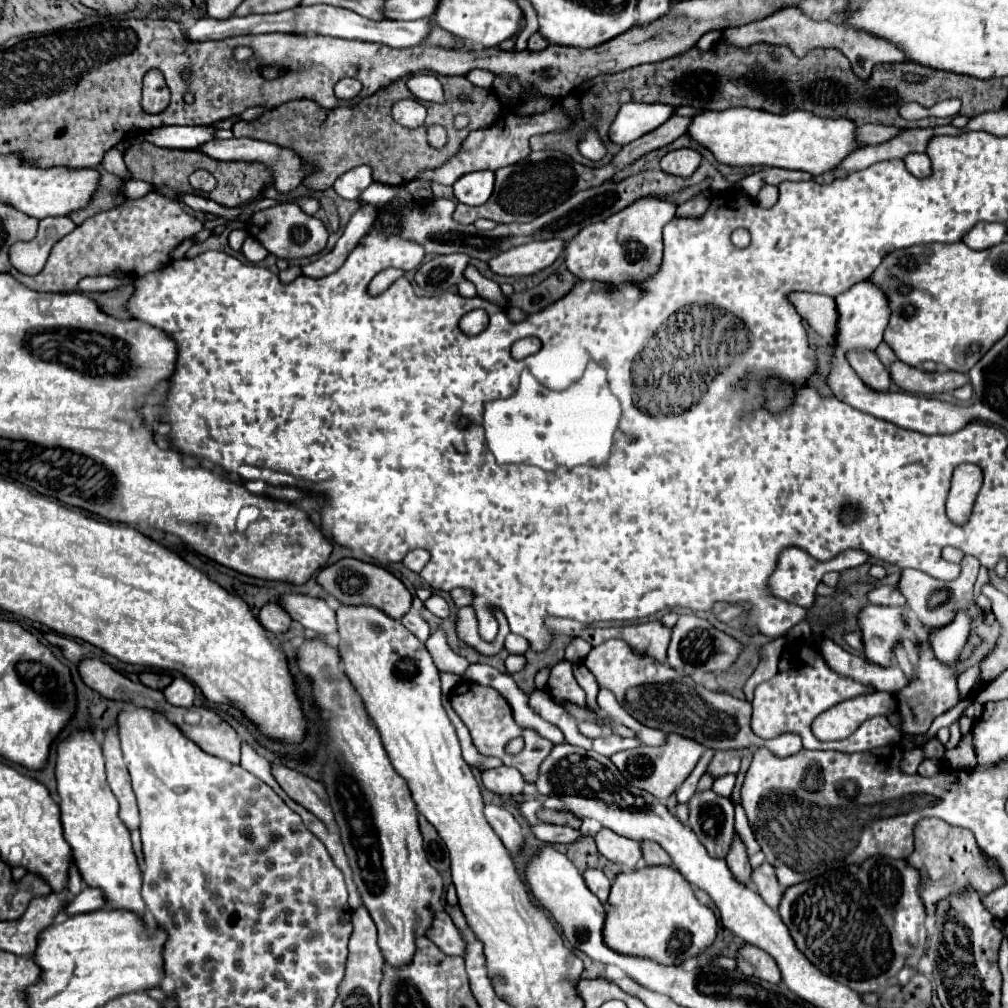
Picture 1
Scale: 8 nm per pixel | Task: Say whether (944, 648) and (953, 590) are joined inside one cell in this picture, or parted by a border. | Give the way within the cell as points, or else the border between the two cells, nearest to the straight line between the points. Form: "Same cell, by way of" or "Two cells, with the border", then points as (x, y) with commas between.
Two cells, with the border (926, 633), (936, 630), (937, 628), (942, 628), (946, 625), (949, 625), (956, 618), (957, 612), (961, 612), (964, 610)

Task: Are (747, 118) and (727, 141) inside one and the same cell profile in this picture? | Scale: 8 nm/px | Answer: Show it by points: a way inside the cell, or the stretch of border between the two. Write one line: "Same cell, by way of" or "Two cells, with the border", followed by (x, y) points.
Same cell, by way of (726, 134)

